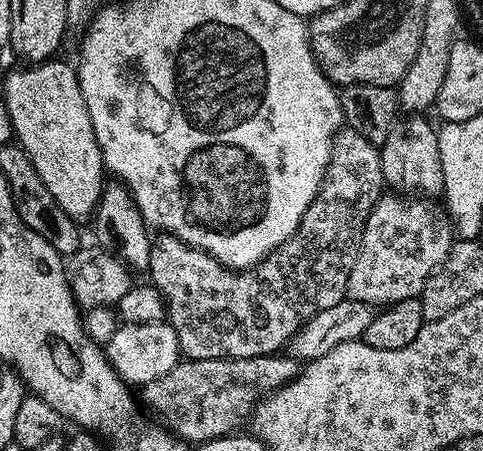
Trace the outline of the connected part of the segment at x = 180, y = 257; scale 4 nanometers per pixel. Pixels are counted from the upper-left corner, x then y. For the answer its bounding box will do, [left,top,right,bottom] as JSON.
[149,128,384,358]

